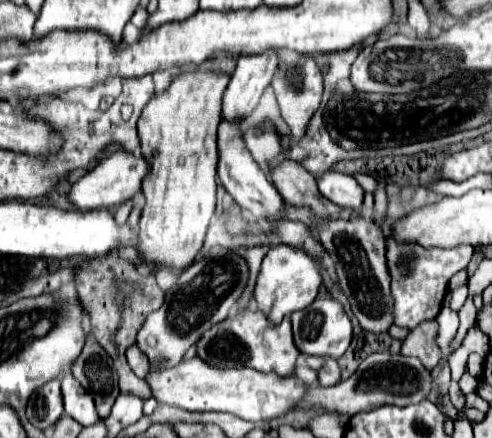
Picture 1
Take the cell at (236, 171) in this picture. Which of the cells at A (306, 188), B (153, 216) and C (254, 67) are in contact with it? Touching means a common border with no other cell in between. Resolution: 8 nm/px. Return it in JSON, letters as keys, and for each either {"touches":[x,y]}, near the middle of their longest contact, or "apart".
{"A":{"touches":[276,188]},"B":{"touches":[217,147]},"C":{"touches":[231,120]}}

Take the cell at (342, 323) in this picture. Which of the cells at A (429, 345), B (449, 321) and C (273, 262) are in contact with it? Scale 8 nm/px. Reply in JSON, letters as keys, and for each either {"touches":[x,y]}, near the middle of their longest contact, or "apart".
{"A":"apart","B":"apart","C":{"touches":[303,308]}}

